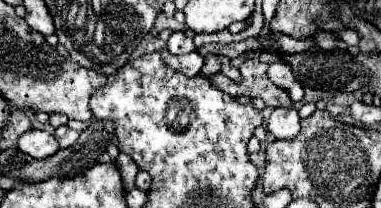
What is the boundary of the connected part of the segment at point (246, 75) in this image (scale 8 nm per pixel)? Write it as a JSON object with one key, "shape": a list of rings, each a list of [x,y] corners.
{"shape":[[[246,58],[244,64],[240,66],[242,72],[242,80],[240,82],[232,82],[230,78],[226,78],[224,74],[216,74],[210,76],[210,82],[220,88],[226,94],[246,94],[250,98],[262,98],[266,102],[266,106],[278,108],[278,106],[292,106],[292,100],[288,96],[286,90],[278,88],[268,76],[266,76],[268,64],[256,60],[256,58]]]}

